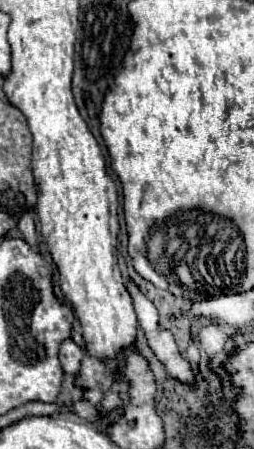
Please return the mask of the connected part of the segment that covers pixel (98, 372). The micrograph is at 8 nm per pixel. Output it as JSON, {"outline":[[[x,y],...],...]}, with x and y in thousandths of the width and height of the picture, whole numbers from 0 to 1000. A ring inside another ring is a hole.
{"outline":[[[331,793],[315,811],[315,833],[299,837],[291,855],[323,869],[433,869],[449,855],[449,824],[465,806],[402,806],[370,793]]]}

